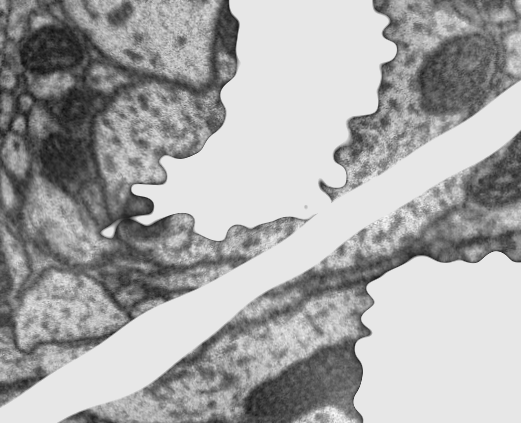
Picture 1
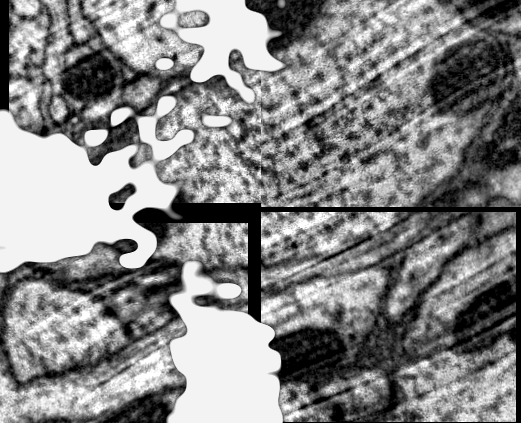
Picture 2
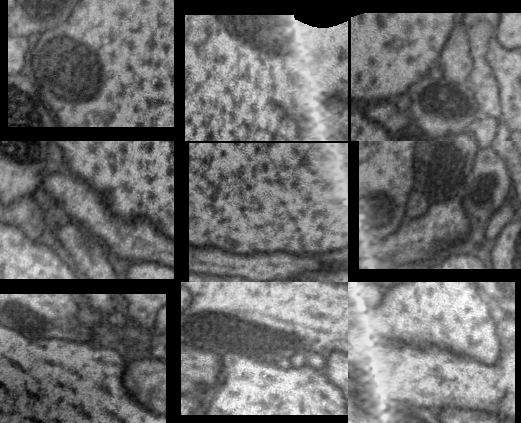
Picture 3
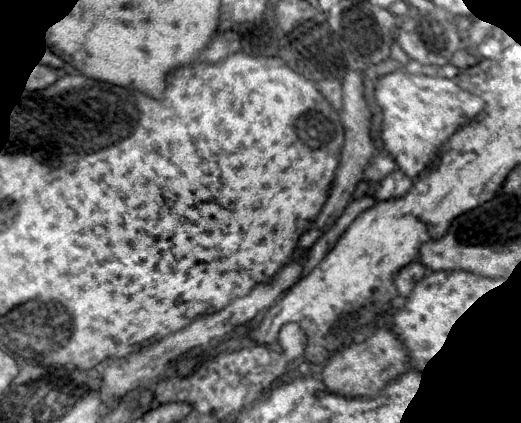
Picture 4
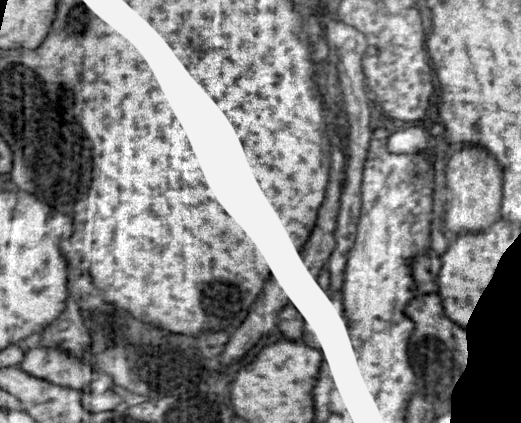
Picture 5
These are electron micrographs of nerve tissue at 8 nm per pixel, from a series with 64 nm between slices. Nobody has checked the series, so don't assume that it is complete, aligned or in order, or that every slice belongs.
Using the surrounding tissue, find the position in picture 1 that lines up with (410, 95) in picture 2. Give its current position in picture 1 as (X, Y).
(402, 86)

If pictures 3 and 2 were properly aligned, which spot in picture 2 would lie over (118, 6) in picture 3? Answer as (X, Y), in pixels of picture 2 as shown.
(417, 19)

